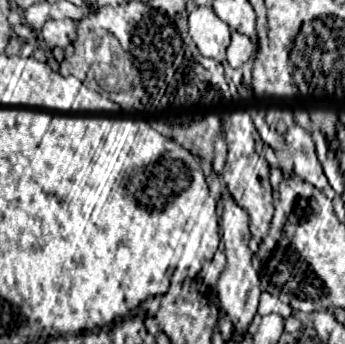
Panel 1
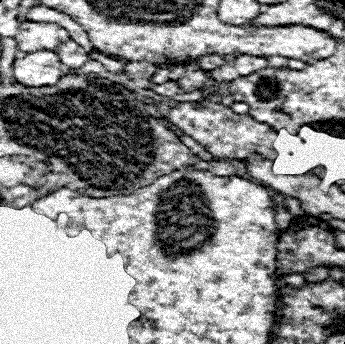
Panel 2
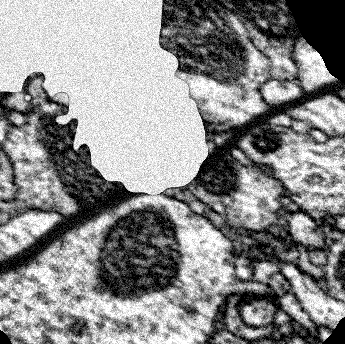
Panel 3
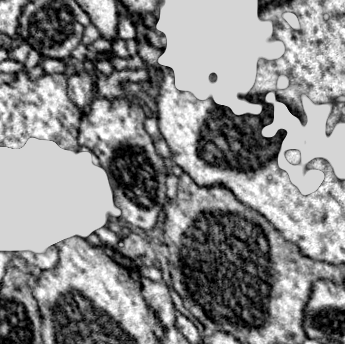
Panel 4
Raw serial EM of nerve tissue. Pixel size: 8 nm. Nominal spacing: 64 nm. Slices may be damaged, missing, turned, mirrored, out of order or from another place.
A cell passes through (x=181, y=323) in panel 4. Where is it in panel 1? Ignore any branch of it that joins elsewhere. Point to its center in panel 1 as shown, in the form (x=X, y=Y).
(x=240, y=51)

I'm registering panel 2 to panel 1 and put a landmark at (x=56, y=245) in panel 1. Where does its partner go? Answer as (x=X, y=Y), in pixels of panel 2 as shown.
(x=188, y=331)

